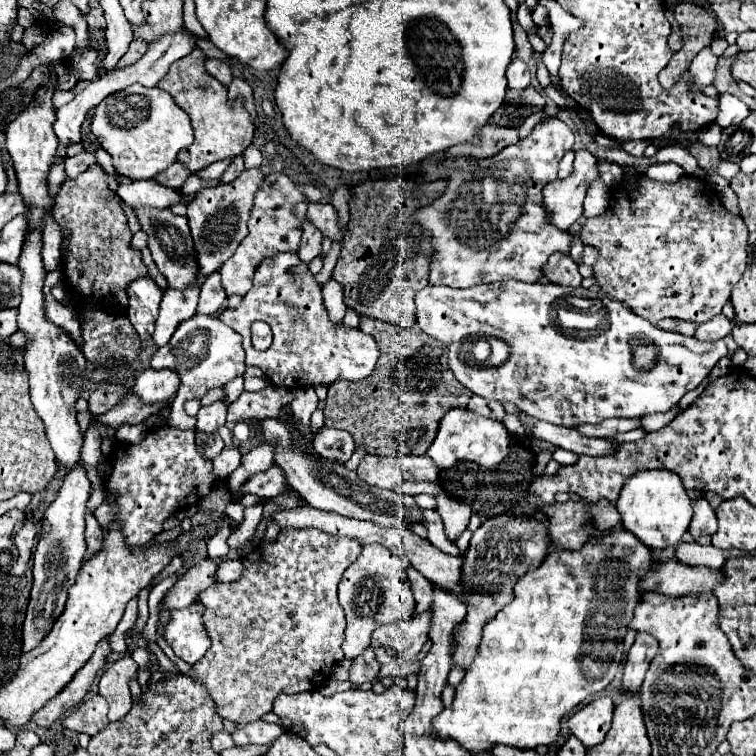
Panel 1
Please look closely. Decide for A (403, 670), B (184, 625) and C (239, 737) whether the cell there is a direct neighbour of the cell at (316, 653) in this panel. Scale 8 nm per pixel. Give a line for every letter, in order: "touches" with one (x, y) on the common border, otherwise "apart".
A: apart
B: touches (205, 628)
C: touches (247, 722)

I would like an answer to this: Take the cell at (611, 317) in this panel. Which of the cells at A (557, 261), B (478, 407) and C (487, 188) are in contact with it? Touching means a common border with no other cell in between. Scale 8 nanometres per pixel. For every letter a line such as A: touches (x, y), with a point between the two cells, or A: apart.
A: touches (565, 286)
B: touches (481, 396)
C: touches (483, 283)

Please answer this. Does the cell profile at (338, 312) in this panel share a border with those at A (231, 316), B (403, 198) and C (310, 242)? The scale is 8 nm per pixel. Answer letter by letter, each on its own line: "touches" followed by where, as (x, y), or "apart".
A: touches (327, 308)
B: touches (343, 290)
C: apart

